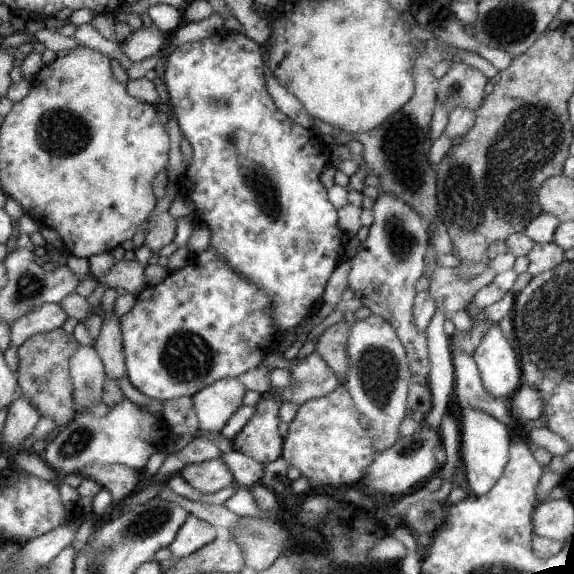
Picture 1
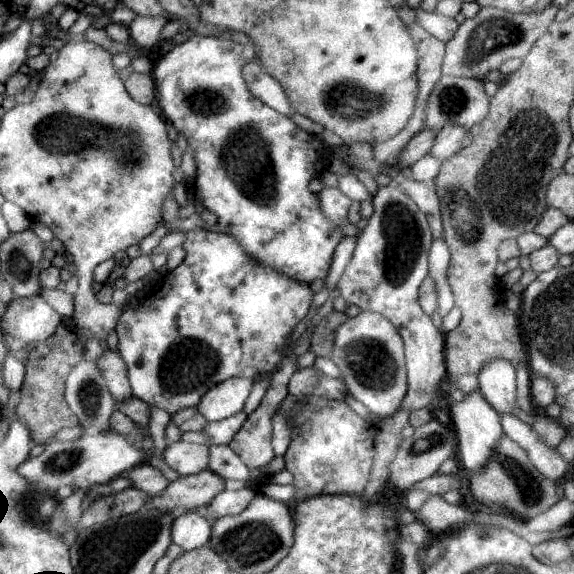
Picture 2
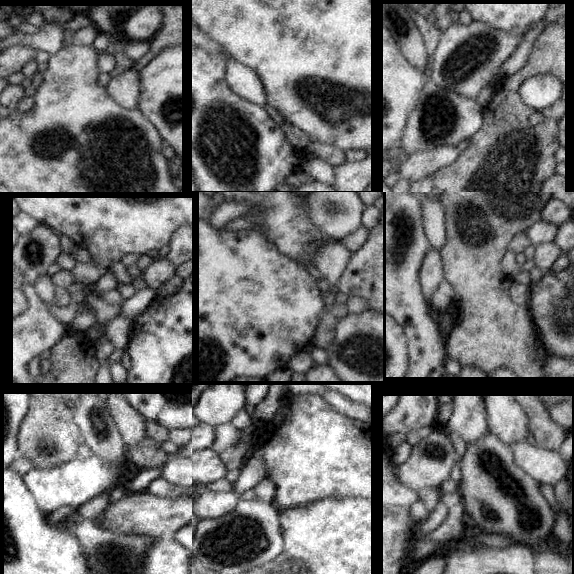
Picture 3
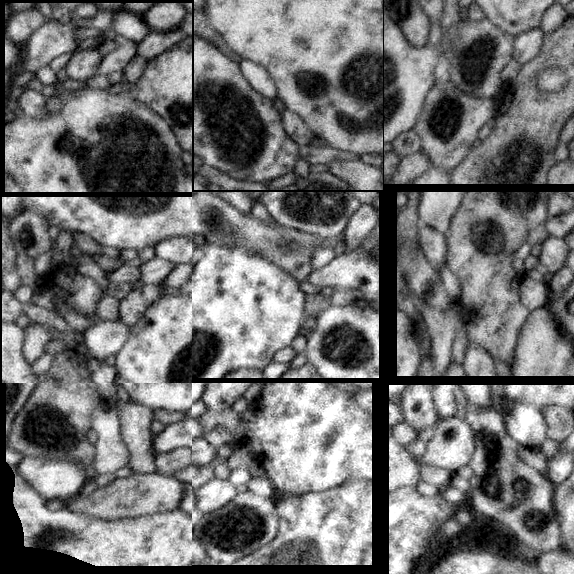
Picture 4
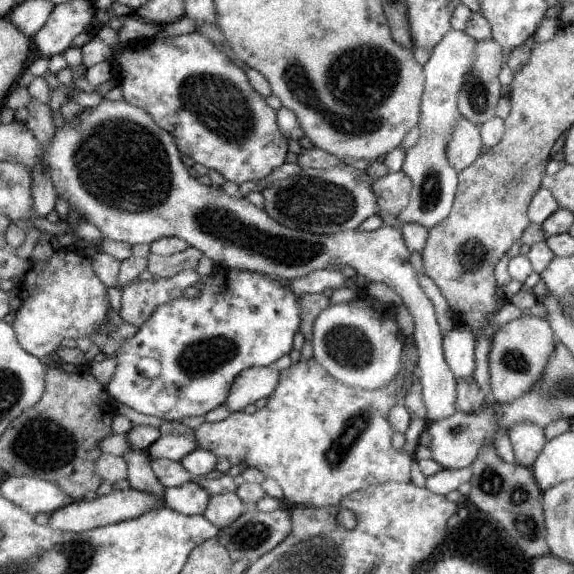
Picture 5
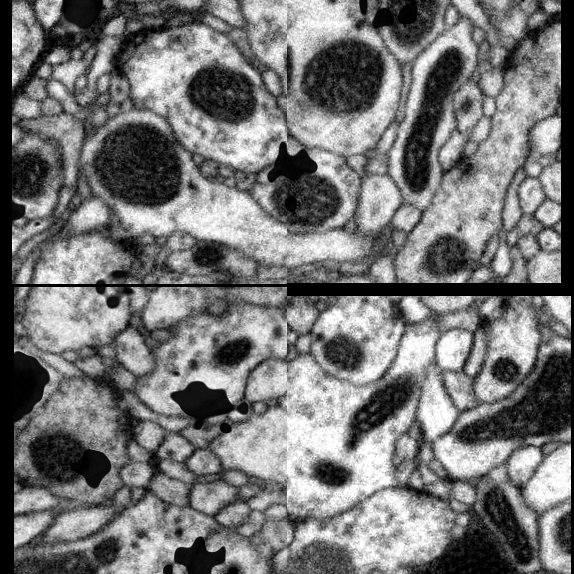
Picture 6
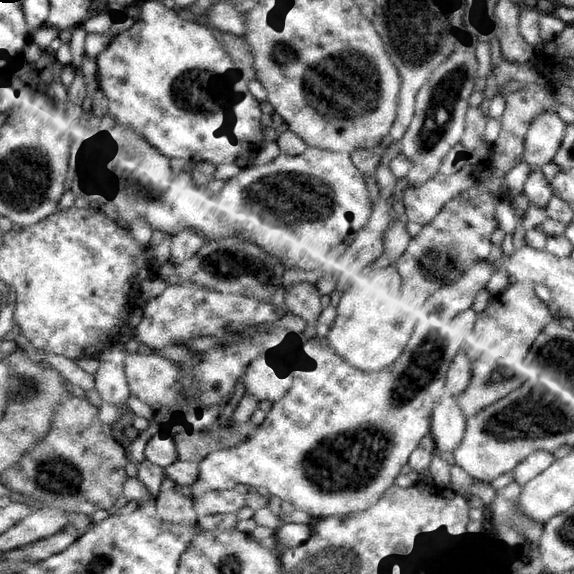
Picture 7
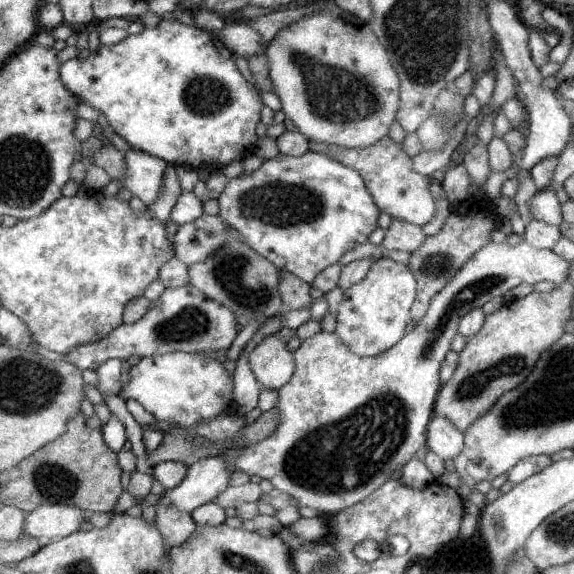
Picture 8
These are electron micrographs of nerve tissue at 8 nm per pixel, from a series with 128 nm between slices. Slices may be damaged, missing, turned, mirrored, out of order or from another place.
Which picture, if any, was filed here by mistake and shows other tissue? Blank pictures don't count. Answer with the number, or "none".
none

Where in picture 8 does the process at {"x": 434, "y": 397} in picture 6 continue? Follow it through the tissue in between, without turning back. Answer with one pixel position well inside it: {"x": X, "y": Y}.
{"x": 443, "y": 439}

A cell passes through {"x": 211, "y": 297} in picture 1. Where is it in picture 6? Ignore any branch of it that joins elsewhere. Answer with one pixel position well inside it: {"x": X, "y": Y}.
{"x": 204, "y": 369}

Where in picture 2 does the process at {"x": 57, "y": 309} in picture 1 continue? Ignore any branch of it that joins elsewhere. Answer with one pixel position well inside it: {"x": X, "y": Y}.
{"x": 30, "y": 319}

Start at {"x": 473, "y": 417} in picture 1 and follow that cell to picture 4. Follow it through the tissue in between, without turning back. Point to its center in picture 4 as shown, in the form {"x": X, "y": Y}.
{"x": 480, "y": 369}

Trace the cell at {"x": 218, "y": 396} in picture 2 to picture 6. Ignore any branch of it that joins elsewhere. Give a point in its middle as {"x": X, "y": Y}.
{"x": 271, "y": 379}

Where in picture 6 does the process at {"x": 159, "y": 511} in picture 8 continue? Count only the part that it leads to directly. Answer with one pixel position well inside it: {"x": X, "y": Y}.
{"x": 175, "y": 494}

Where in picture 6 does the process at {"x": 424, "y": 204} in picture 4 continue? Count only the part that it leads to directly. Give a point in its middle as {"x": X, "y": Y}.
{"x": 429, "y": 117}

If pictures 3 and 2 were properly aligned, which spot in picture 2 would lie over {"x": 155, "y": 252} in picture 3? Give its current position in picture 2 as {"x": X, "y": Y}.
{"x": 143, "y": 246}

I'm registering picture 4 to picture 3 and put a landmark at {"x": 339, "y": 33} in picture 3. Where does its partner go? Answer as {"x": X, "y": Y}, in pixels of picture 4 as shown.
{"x": 353, "y": 32}

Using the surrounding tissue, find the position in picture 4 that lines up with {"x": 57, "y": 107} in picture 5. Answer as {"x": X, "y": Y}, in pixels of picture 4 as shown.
{"x": 61, "y": 109}

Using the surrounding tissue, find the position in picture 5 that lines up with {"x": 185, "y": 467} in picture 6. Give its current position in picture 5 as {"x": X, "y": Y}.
{"x": 172, "y": 467}

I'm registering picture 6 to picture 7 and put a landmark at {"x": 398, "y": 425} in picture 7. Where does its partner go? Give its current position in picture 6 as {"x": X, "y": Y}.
{"x": 389, "y": 429}

